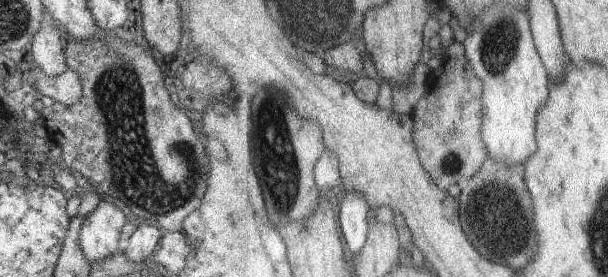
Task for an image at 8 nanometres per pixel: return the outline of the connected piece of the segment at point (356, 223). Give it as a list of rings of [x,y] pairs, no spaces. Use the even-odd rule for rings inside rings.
[[[350,192],[340,210],[343,232],[354,256],[368,246],[370,240],[370,202],[362,192]]]

